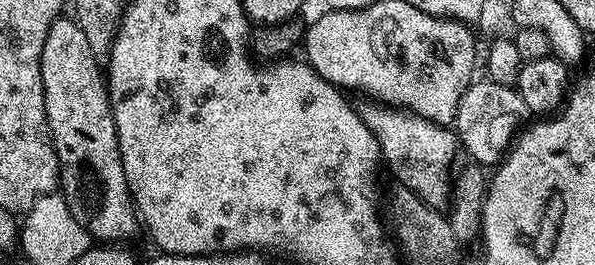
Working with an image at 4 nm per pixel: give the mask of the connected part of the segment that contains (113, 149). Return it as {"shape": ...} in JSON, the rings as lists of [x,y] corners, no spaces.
{"shape":[[[59,16],[52,24],[52,28],[48,28],[48,40],[44,40],[44,52],[40,56],[40,72],[42,73],[44,108],[48,116],[48,128],[50,129],[50,135],[56,148],[56,156],[58,157],[60,193],[66,198],[66,203],[72,212],[72,216],[76,216],[76,220],[90,234],[91,239],[97,240],[102,244],[122,244],[130,240],[126,238],[132,237],[137,230],[140,230],[140,219],[138,211],[134,209],[134,200],[130,196],[130,189],[124,176],[122,153],[118,151],[118,133],[116,132],[116,124],[114,123],[114,113],[110,107],[110,91],[104,81],[103,67],[101,65],[98,67],[98,62],[100,62],[99,55],[92,52],[92,47],[88,45],[88,39],[85,38],[84,32],[80,32],[80,28],[73,17]]]}

